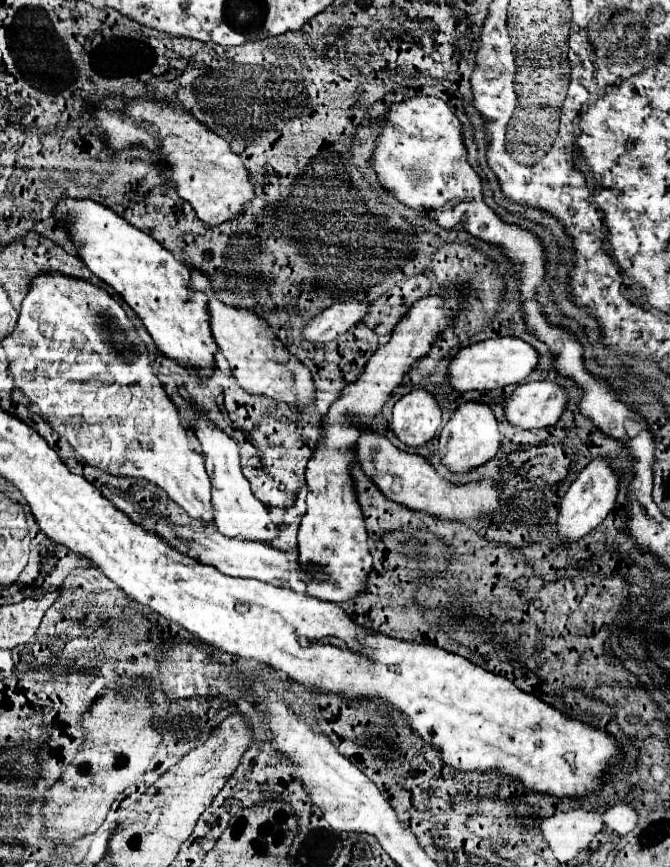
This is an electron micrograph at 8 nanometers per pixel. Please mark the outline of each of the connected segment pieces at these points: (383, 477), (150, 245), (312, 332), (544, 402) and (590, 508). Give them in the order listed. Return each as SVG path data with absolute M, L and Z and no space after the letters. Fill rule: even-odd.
M364 424L364 428L360 430L362 434L354 444L356 462L360 464L362 472L372 480L372 484L392 502L398 502L410 510L422 510L428 512L430 516L442 516L448 520L482 518L484 514L494 512L498 508L498 494L500 494L498 482L484 478L480 482L472 482L466 486L452 486L436 474L434 466L426 462L426 458L400 452L386 436L378 434L372 426Z
M62 200L56 206L58 218L66 218L70 236L78 244L82 262L108 286L112 286L124 302L142 320L152 336L156 350L176 360L180 366L194 368L202 382L212 376L218 346L210 330L208 296L190 292L190 272L152 236L146 236L118 214L94 200Z
M336 302L330 308L316 314L304 328L302 336L308 342L330 342L344 334L350 326L358 324L366 316L366 302Z
M526 382L504 396L506 420L520 430L554 426L564 412L566 392L554 382Z
M592 460L572 482L568 492L564 494L560 502L560 512L556 520L556 536L562 544L568 542L578 542L584 538L590 530L594 530L614 508L616 504L616 494L618 494L618 478L608 466L606 460Z

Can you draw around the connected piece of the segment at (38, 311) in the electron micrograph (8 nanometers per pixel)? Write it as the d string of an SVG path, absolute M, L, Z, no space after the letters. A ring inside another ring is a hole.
M42 274L30 282L16 330L6 336L2 344L10 360L16 388L42 410L42 418L52 430L68 438L74 452L82 456L88 466L114 476L142 478L158 484L190 518L212 524L210 478L204 468L204 458L190 448L192 436L182 428L178 410L170 404L164 388L160 388L146 348L140 338L132 336L132 330L132 322L120 302L104 288L62 274Z

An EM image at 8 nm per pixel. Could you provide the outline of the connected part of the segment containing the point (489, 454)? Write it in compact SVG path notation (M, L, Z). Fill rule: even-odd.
M464 402L458 406L454 416L444 426L444 432L438 440L438 452L444 466L448 466L454 474L470 472L472 468L478 468L492 460L500 448L500 434L498 434L498 422L492 414L492 410L486 404L480 402Z

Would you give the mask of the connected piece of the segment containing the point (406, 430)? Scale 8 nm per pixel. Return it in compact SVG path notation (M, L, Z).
M420 388L394 404L392 432L406 446L424 446L436 436L442 420L440 416L442 412L434 396Z

